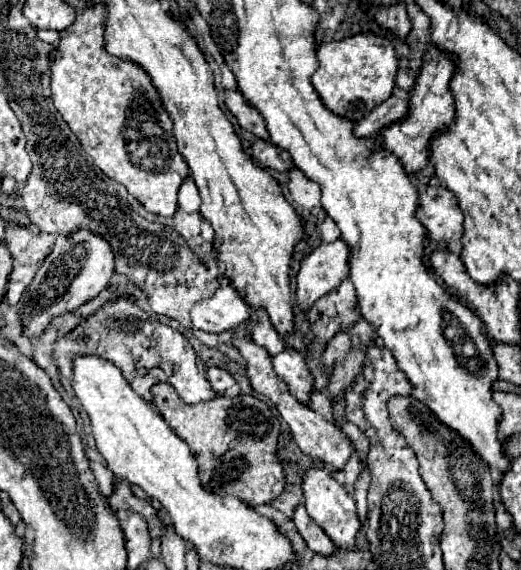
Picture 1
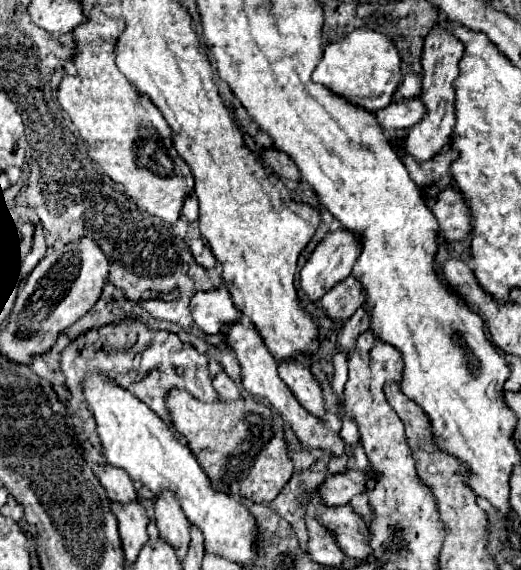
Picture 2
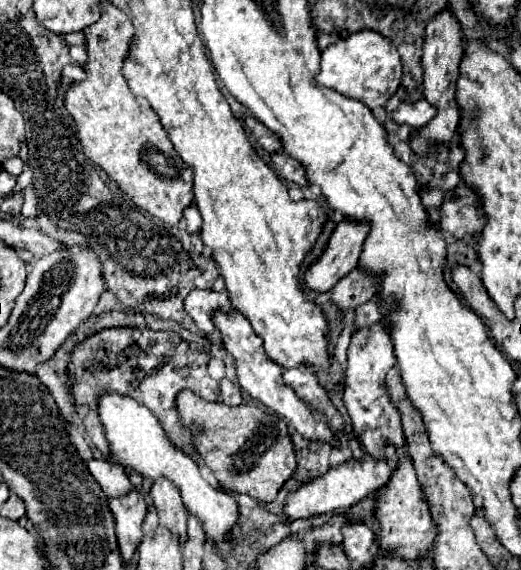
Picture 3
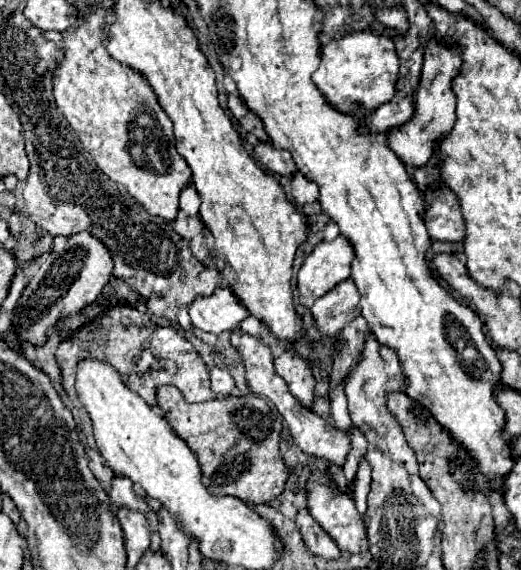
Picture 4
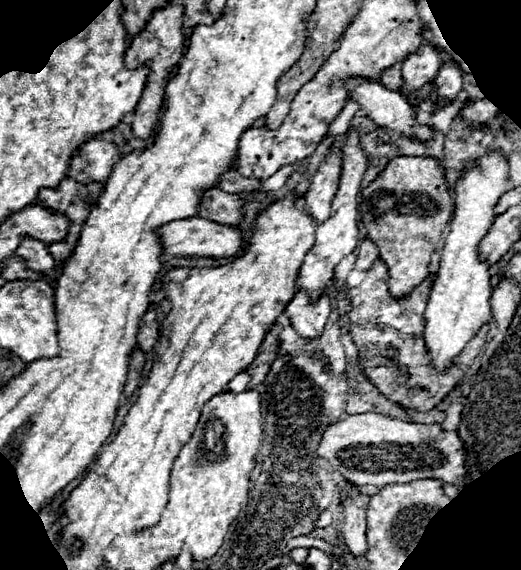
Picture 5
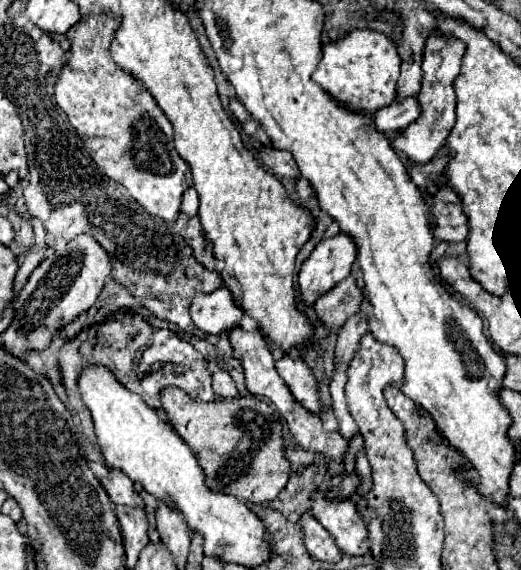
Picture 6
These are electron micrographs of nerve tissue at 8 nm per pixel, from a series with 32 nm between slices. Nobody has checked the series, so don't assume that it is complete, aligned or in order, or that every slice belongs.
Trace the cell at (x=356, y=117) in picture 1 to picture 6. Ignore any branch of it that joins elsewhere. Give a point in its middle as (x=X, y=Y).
(x=361, y=72)

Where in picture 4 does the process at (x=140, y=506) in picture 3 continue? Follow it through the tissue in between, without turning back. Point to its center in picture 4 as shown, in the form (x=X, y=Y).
(x=135, y=527)

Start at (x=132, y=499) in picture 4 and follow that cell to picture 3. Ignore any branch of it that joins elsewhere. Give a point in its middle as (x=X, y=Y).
(x=111, y=477)

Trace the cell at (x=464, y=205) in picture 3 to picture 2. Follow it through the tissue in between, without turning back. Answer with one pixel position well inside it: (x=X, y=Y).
(x=451, y=211)

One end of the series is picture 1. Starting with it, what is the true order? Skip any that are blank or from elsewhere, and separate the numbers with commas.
1, 4, 6, 2, 5, 3

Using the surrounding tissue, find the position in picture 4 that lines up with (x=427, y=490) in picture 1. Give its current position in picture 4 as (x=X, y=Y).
(x=427, y=490)

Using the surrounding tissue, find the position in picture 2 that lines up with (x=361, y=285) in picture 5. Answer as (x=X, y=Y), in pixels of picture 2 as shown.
(x=205, y=369)

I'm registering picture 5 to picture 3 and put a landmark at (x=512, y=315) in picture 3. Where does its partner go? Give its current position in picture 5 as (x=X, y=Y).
(x=148, y=58)

